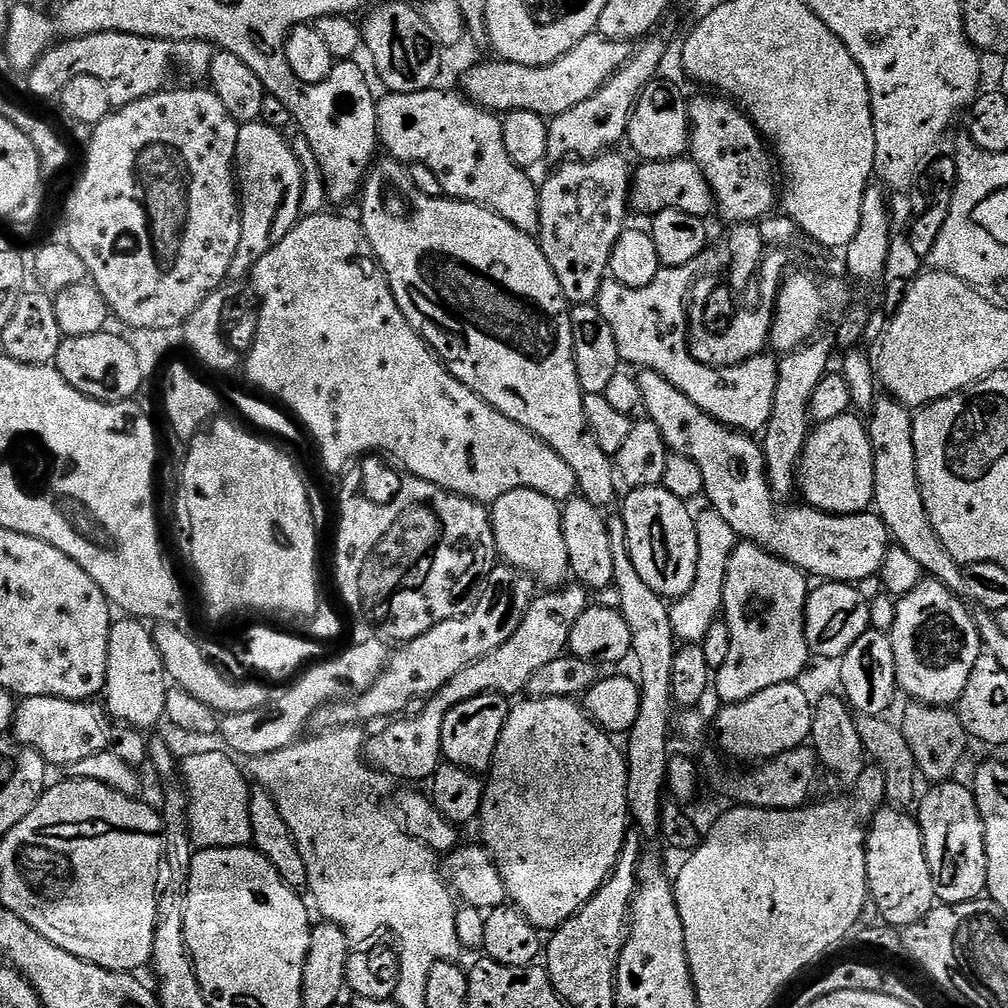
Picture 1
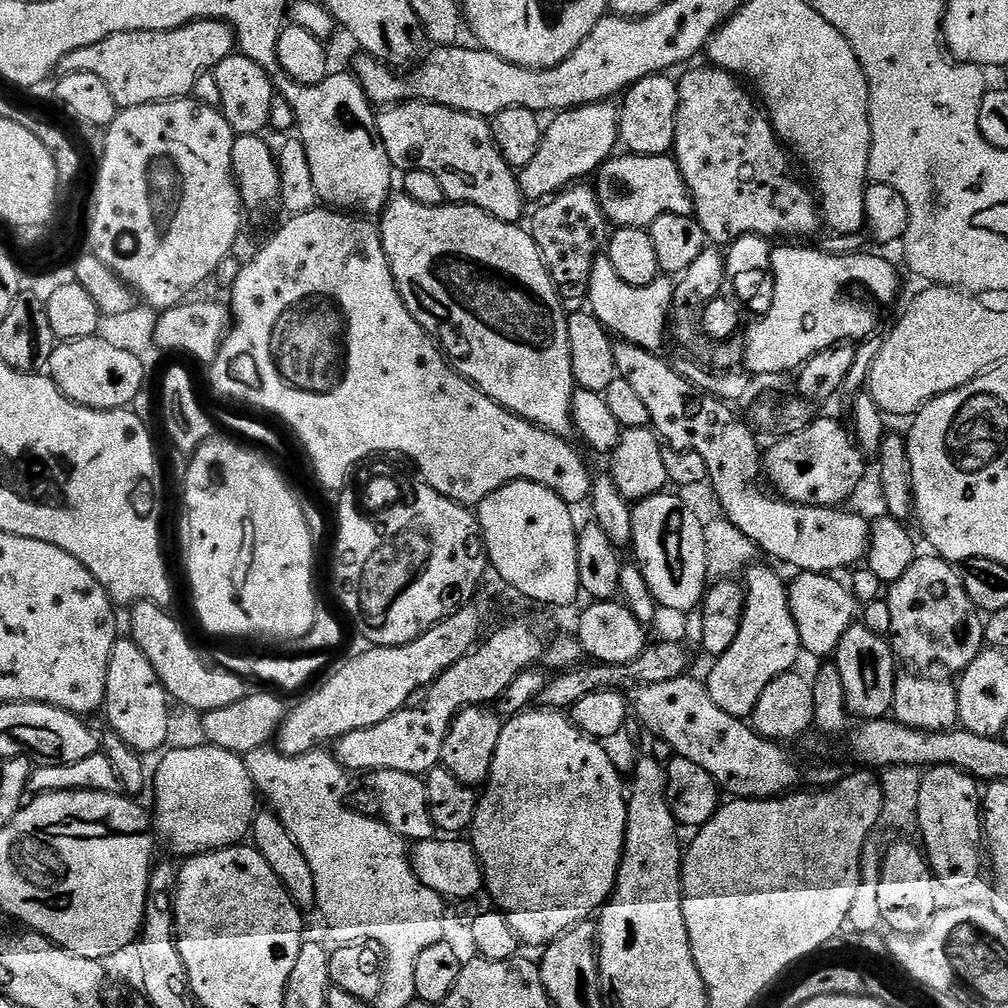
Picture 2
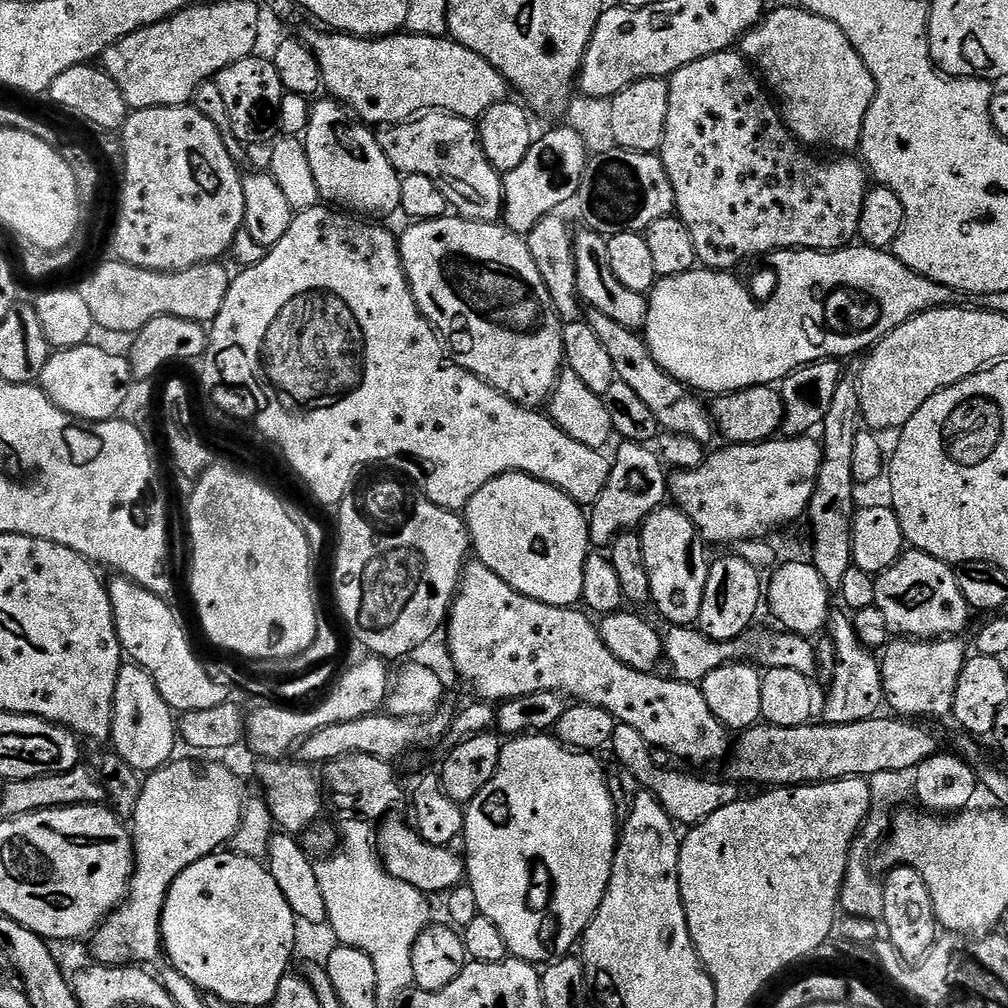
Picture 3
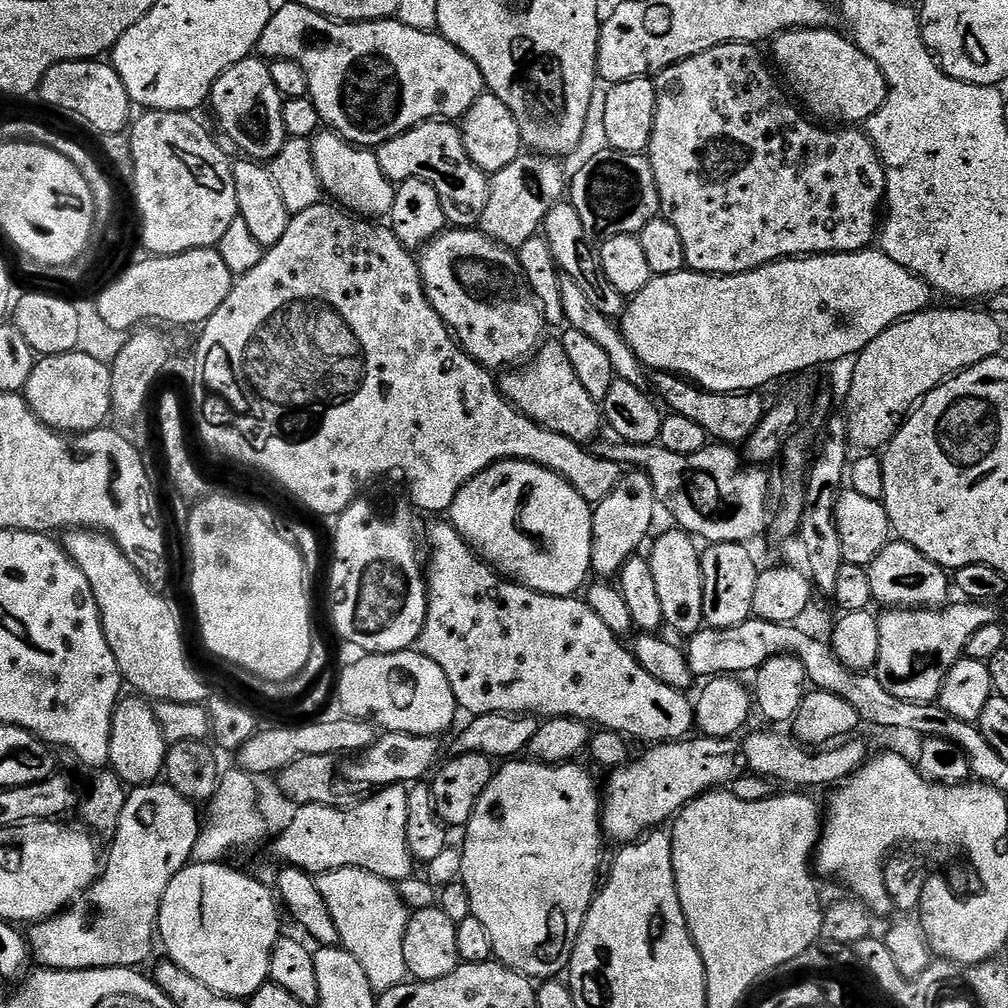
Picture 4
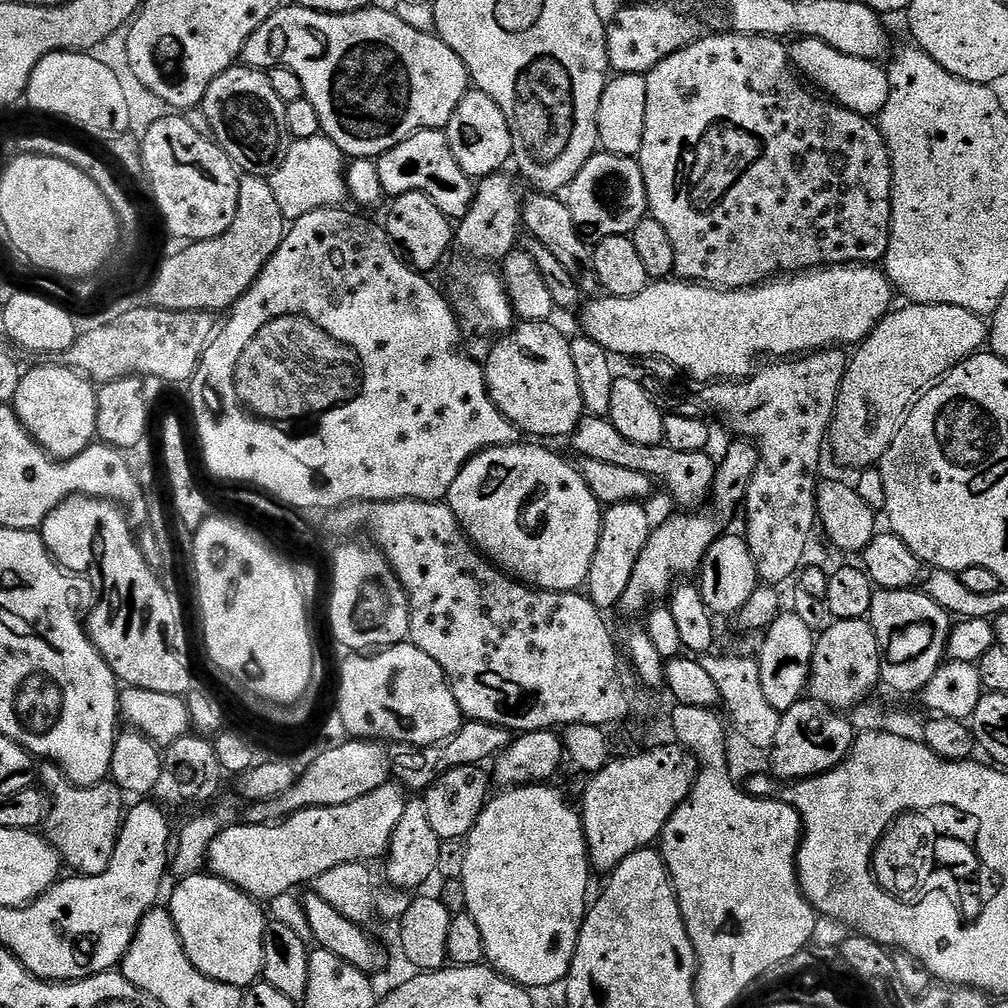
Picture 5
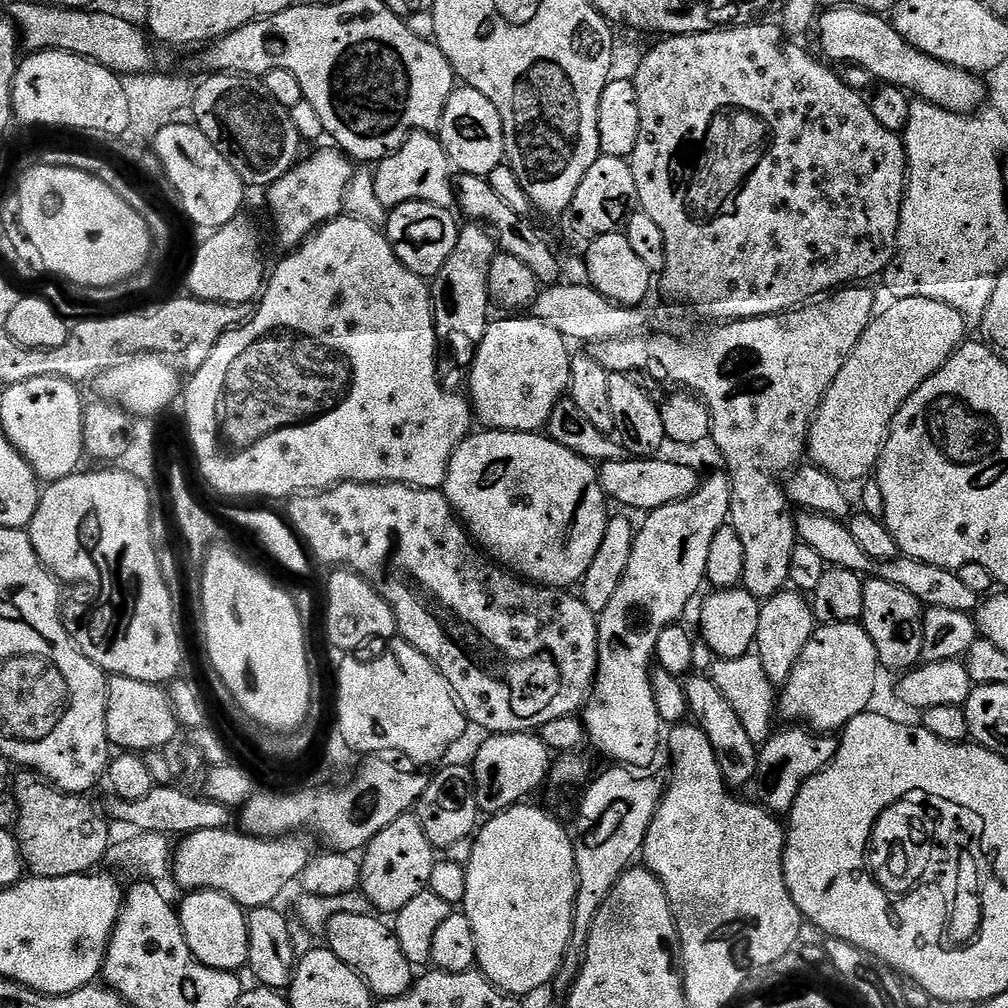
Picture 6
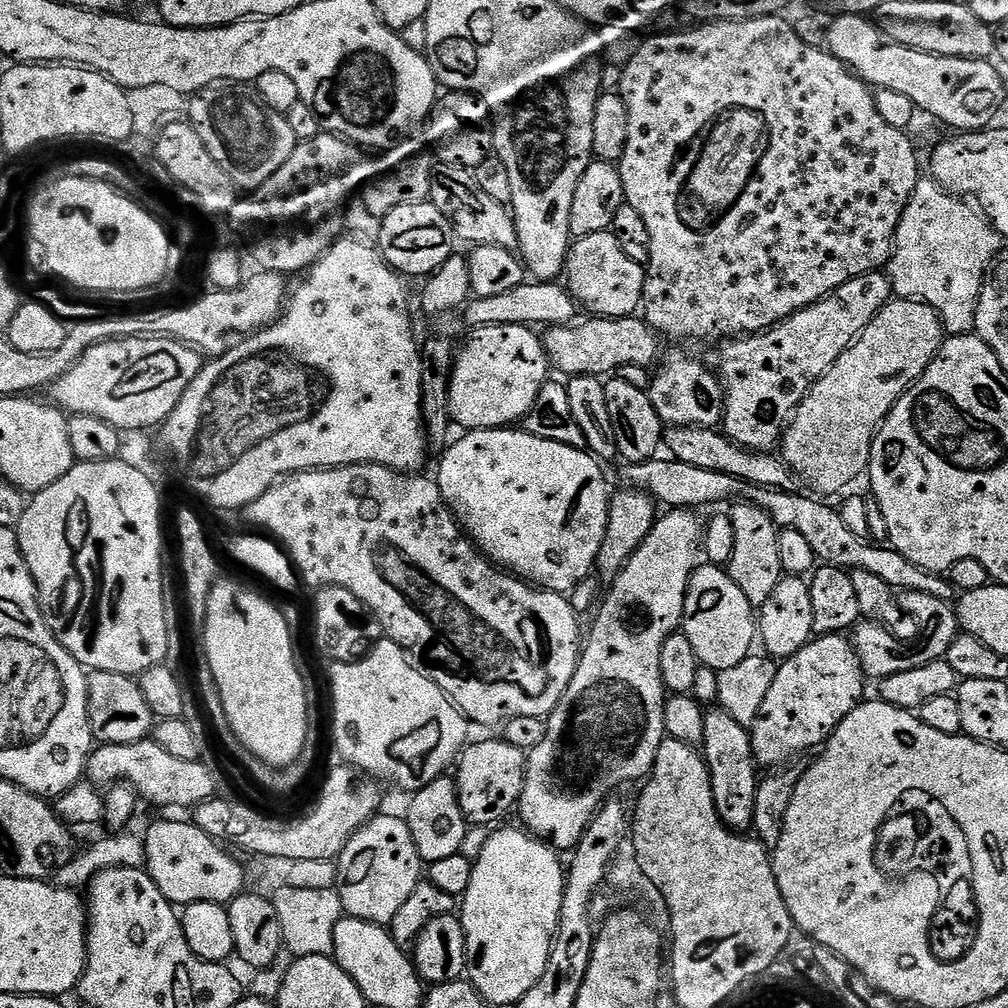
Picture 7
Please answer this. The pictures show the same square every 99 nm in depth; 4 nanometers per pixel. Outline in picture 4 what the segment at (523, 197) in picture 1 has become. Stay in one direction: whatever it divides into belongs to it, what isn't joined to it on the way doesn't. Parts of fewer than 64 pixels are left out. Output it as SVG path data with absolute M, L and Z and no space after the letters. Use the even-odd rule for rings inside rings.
M443 119L425 120L409 132L390 138L375 149L375 153L378 166L382 166L382 174L386 174L393 185L399 186L403 180L430 182L442 198L449 225L469 230L479 225L486 210L490 180L466 152L462 134L455 123Z

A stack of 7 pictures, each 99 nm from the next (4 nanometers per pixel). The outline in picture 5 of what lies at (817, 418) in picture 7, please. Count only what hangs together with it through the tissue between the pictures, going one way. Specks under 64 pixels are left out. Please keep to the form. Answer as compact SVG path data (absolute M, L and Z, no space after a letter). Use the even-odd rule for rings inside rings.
M911 302L903 306L905 308L897 307L881 318L876 323L876 329L865 340L861 340L853 351L857 352L851 353L830 429L830 452L836 455L838 463L848 468L863 470L879 465L903 424L904 417L908 415L909 408L920 399L922 393L941 380L954 366L981 351L989 339L990 328L985 317L975 316L970 310L962 310L962 306Z

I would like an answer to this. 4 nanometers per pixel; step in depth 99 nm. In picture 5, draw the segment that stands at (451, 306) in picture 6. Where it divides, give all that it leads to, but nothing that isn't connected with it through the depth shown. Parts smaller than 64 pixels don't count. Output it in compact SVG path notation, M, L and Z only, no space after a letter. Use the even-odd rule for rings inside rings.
M497 174L494 176L485 176L475 185L472 205L470 210L455 225L454 240L466 255L472 256L476 262L500 262L504 257L510 255L518 246L516 240L522 236L522 192L516 189L516 184L510 177L505 174Z

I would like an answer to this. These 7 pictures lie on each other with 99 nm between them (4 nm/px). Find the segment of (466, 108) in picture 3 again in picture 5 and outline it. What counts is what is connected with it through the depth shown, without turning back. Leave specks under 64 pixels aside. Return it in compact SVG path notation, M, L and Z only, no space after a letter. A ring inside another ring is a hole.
M281 6L277 8L273 16L266 18L266 22L262 22L262 26L258 26L258 30L254 30L254 34L250 34L244 47L242 60L249 68L294 70L294 74L298 74L298 82L302 82L304 99L314 102L314 110L318 110L321 133L331 138L348 158L379 158L386 150L398 146L406 137L412 136L418 131L447 129L450 118L454 118L454 110L458 110L458 102L462 102L462 98L470 90L466 66L462 62L462 58L458 58L458 54L454 54L454 50L450 50L450 46L446 46L446 42L442 42L439 36L431 32L413 30L407 22L402 22L402 18L398 18L398 14L394 10L388 9L387 12L386 9L379 8L379 6L354 10L346 14L330 14L329 12L315 12L309 8Z

